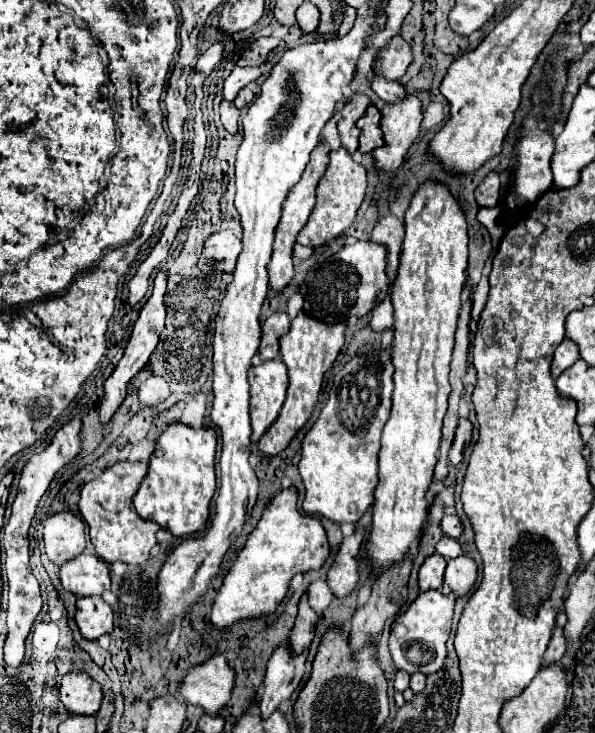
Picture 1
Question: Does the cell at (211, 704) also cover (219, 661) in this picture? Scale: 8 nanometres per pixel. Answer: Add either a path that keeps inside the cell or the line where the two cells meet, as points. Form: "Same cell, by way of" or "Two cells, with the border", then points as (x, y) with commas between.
Same cell, by way of (219, 700)

